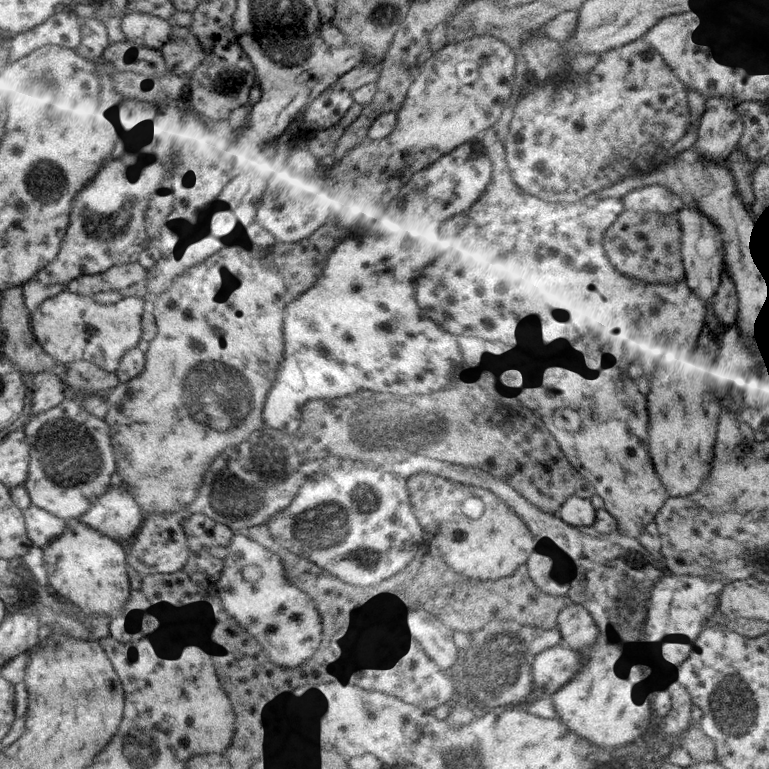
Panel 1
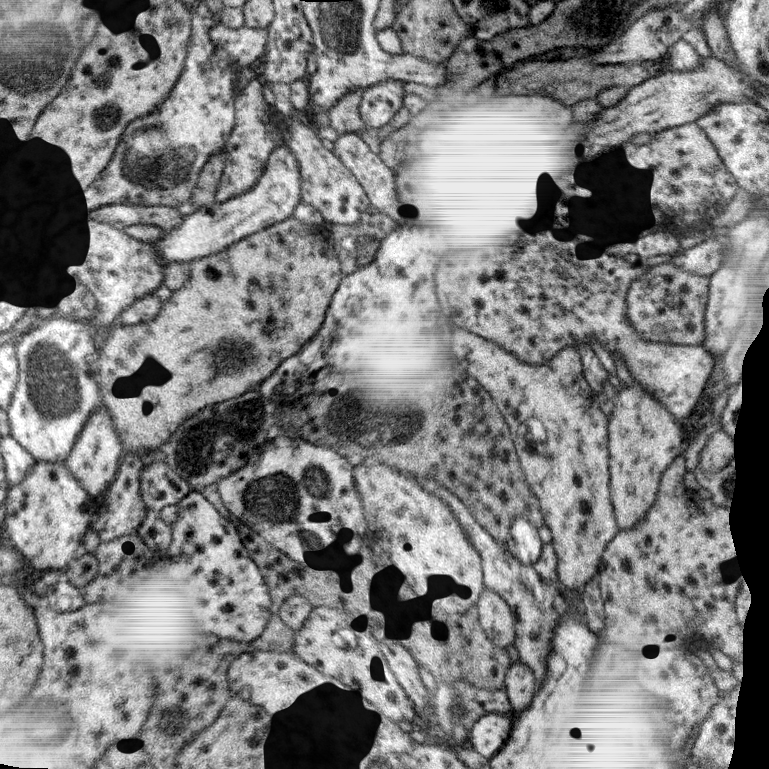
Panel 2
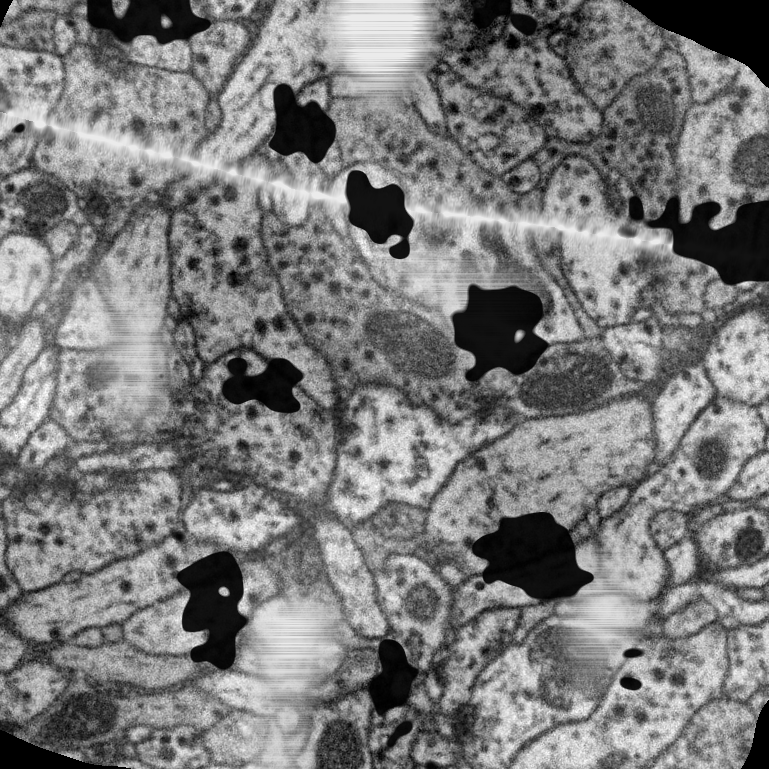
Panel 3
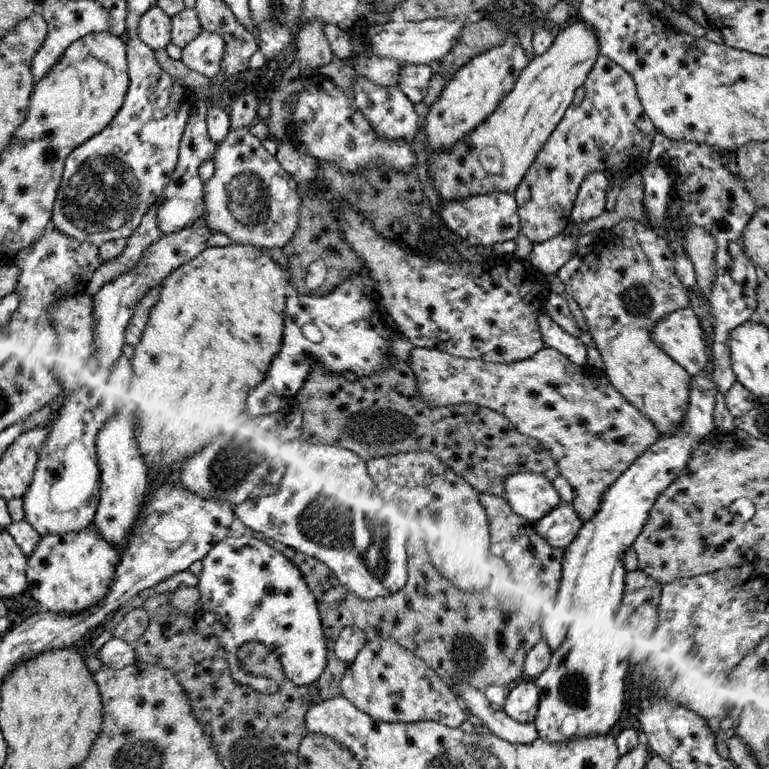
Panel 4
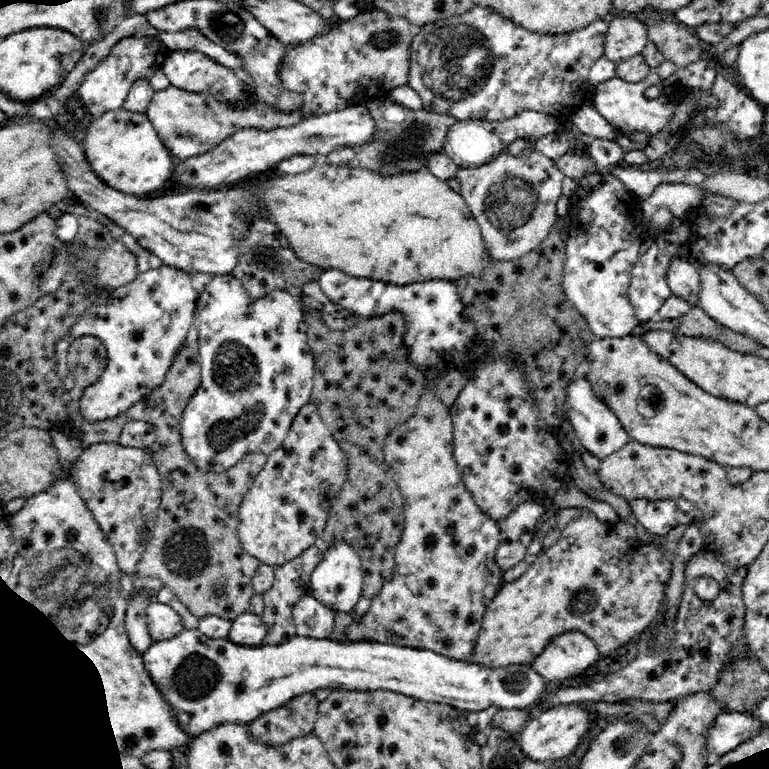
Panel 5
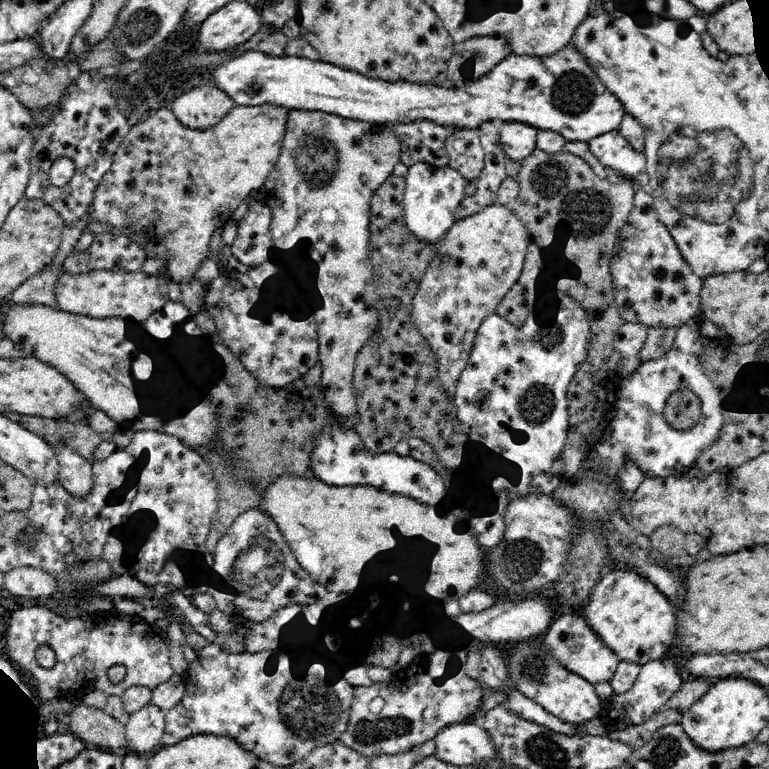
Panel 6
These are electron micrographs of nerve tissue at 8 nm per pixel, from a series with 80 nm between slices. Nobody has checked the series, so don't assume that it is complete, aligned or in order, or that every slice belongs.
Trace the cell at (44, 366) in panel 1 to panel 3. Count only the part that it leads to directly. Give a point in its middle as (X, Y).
(695, 616)

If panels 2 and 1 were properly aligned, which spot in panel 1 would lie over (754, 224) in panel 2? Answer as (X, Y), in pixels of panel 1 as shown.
(709, 141)

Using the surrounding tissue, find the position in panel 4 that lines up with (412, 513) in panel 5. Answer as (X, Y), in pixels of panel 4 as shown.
(495, 406)

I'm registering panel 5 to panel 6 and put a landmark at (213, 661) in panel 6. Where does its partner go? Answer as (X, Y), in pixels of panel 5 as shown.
(554, 106)

